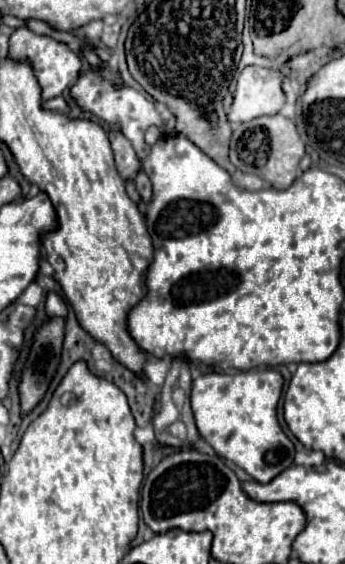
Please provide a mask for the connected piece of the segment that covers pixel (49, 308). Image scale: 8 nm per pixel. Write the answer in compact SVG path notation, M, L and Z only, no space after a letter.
M49 292L49 294L47 294L45 312L47 312L47 318L55 318L55 316L67 318L67 306L65 306L65 302L63 302L55 292Z

